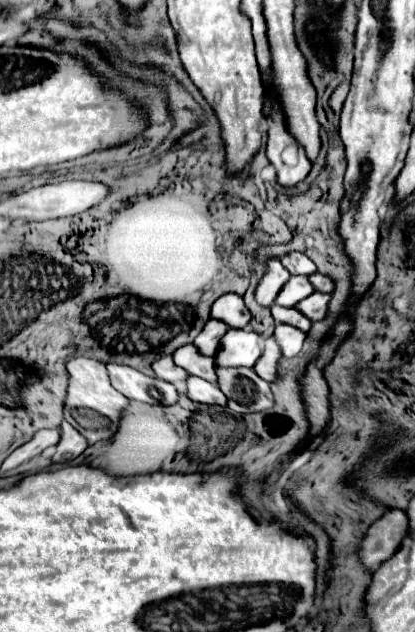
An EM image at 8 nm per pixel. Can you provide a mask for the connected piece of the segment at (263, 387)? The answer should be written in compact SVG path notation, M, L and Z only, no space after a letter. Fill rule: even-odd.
M219 367L217 385L229 399L227 407L239 415L265 411L275 403L271 385L249 367Z

